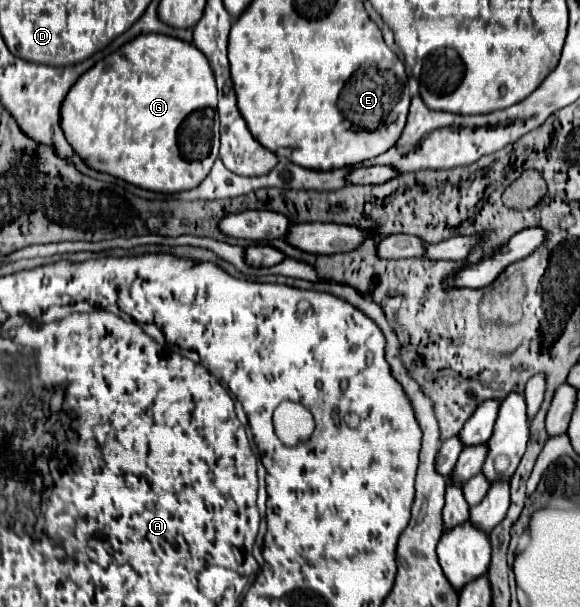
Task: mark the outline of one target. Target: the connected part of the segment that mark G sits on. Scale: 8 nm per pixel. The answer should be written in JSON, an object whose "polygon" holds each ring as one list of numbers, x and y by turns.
{"polygon":[[142,34,78,78,78,84,70,88,62,102,62,130,72,148,94,170,102,170,144,190,176,194,198,186,218,156,220,124,216,104,218,92,212,68,194,44,164,34]]}

